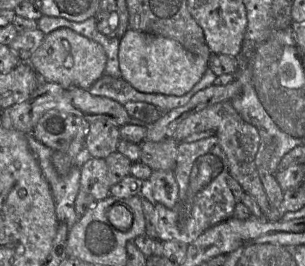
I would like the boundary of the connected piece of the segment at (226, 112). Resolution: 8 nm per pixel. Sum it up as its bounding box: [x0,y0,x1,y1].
[174,101,271,213]

